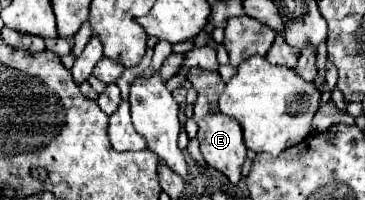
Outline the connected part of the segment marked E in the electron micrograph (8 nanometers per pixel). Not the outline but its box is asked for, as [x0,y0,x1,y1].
[188,68,246,184]

